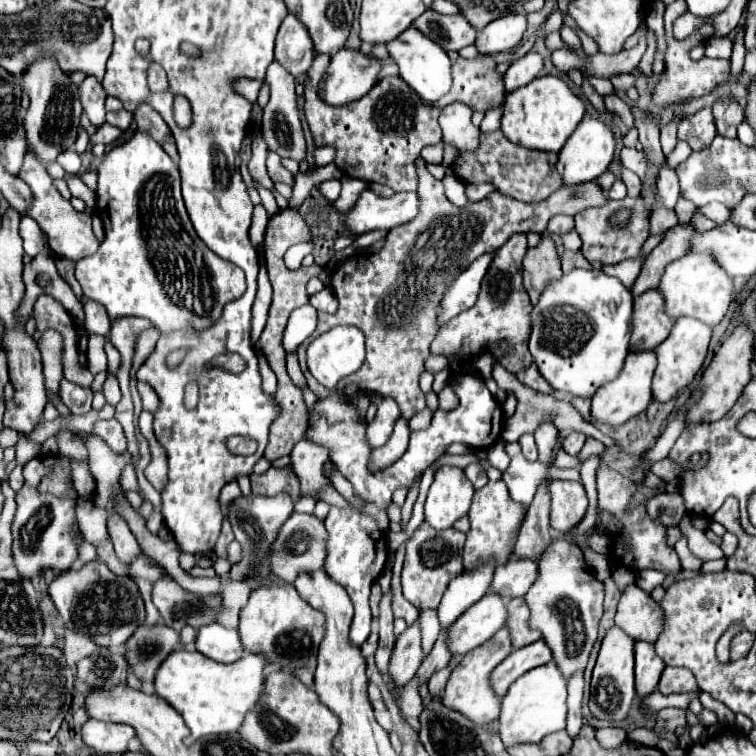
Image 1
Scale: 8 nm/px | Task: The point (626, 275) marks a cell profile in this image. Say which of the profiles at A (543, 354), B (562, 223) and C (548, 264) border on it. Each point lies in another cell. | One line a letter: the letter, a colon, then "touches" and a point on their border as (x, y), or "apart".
A: touches (616, 278)
B: apart
C: apart

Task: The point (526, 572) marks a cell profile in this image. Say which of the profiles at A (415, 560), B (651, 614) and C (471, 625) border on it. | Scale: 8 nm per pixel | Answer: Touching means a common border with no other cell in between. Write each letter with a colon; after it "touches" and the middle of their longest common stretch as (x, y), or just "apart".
A: apart
B: apart
C: touches (498, 595)

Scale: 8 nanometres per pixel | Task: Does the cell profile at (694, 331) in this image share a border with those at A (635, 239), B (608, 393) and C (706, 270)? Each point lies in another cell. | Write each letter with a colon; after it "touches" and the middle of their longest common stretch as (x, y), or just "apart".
A: apart
B: touches (652, 374)
C: touches (695, 318)

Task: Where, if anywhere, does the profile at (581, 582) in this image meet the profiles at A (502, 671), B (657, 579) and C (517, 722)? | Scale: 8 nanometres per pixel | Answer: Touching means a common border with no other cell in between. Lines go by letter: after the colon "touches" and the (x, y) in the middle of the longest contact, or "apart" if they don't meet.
A: touches (548, 647)
B: apart
C: touches (559, 670)

